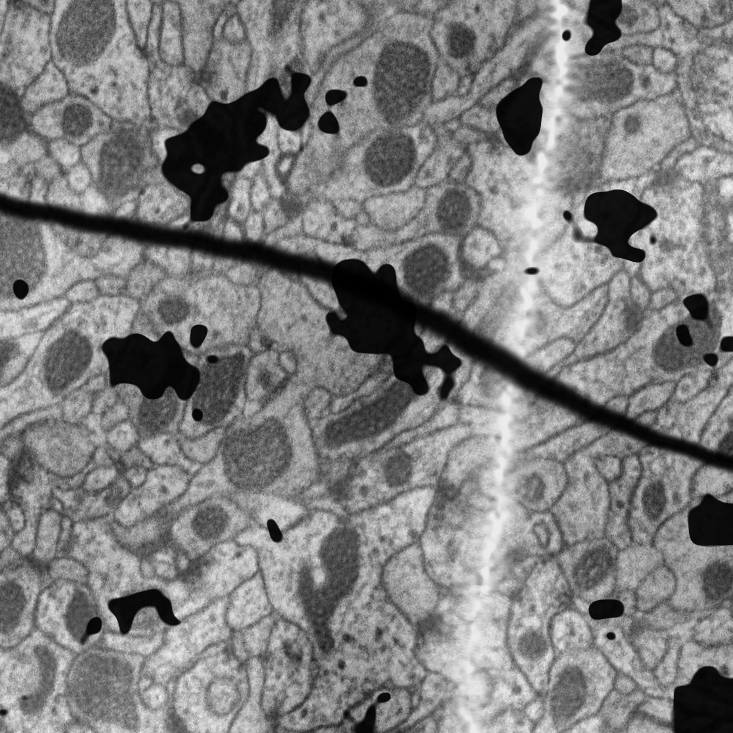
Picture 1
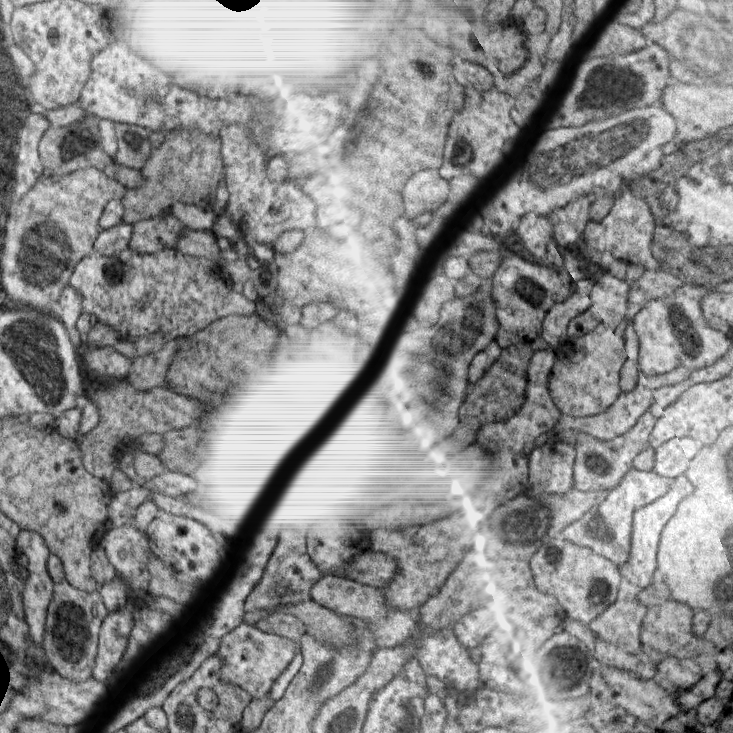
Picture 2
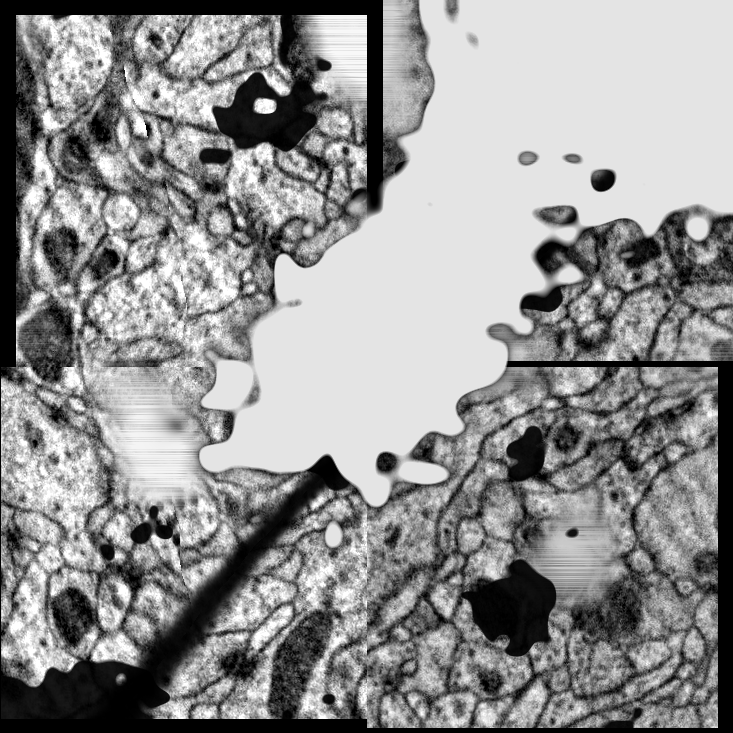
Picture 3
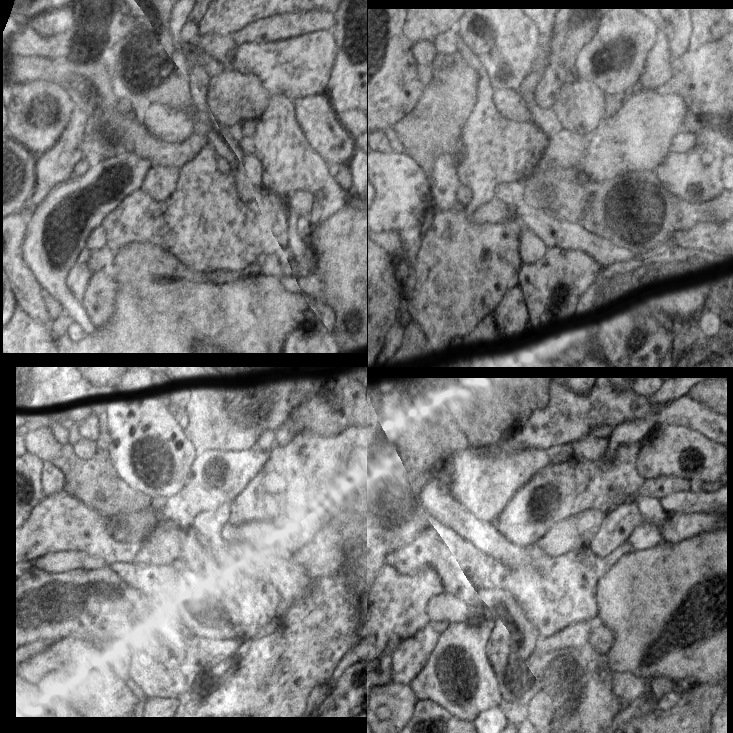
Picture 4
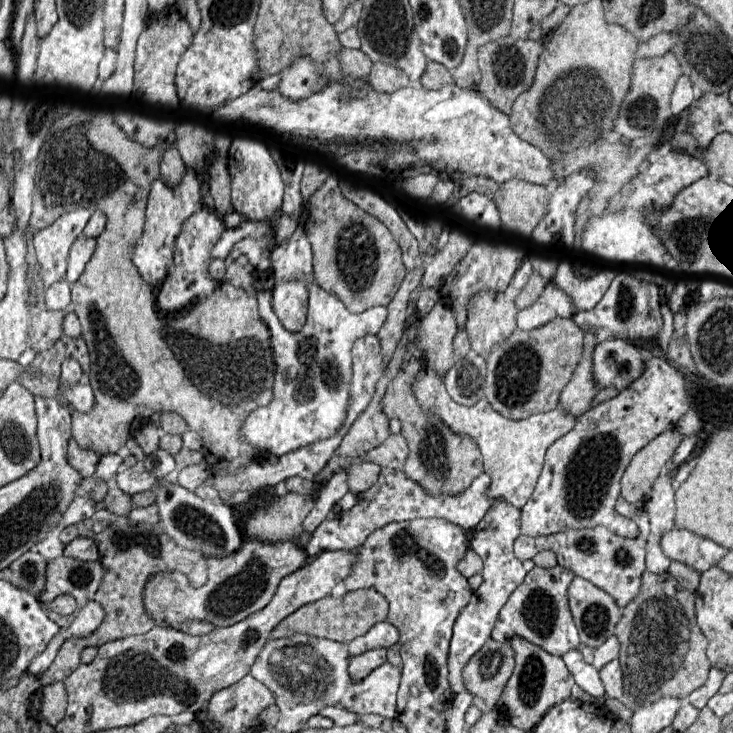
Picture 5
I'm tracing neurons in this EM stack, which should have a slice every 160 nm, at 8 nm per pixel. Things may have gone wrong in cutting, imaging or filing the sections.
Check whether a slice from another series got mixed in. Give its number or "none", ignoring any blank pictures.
none

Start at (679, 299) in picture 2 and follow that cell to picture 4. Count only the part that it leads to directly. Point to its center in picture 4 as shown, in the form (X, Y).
(678, 451)

